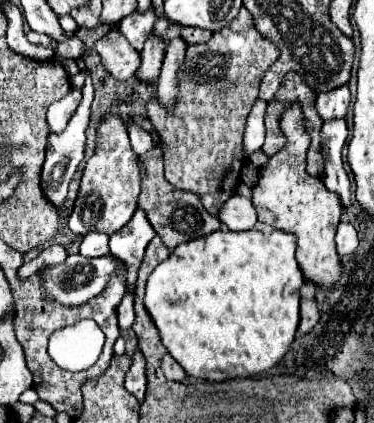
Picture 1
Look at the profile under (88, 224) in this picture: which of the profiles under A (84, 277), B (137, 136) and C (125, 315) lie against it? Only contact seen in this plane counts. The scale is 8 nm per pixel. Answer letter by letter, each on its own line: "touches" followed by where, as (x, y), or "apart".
A: apart
B: touches (129, 142)
C: apart

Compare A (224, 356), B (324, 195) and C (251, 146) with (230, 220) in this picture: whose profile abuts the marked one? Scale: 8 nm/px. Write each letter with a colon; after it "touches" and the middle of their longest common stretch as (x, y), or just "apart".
A: touches (241, 230)
B: touches (254, 209)
C: apart

